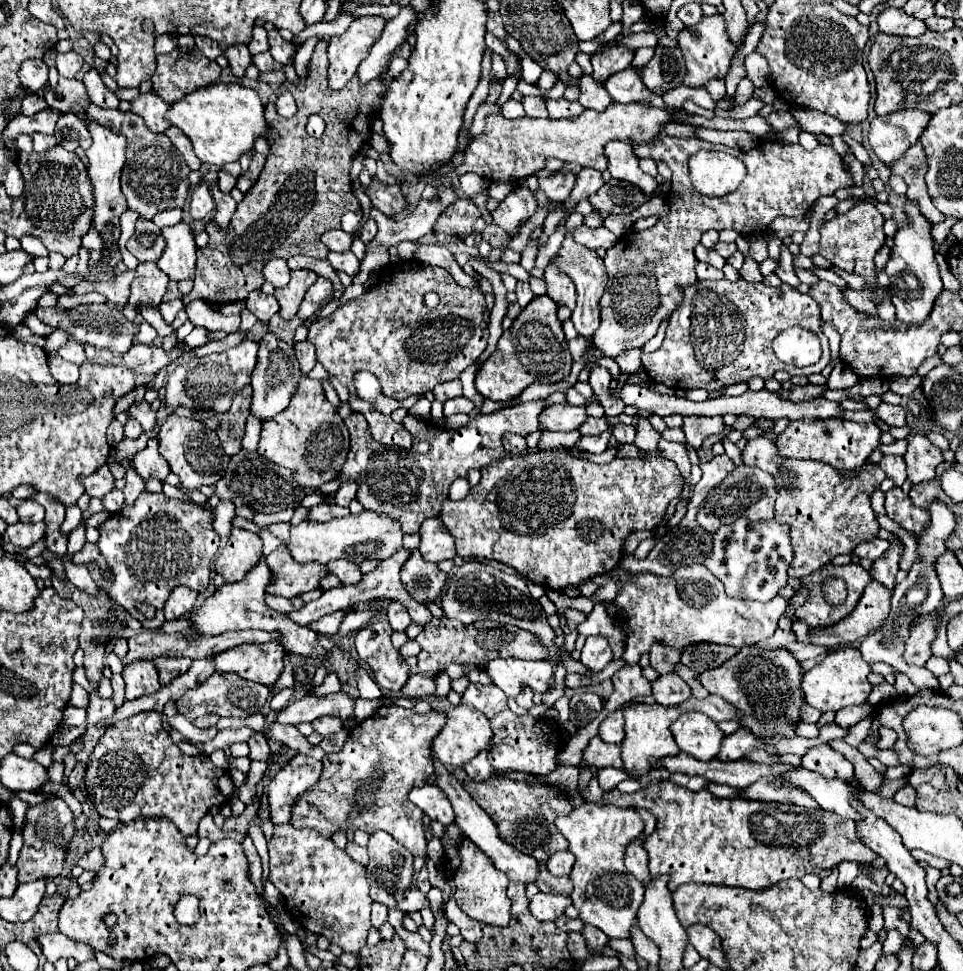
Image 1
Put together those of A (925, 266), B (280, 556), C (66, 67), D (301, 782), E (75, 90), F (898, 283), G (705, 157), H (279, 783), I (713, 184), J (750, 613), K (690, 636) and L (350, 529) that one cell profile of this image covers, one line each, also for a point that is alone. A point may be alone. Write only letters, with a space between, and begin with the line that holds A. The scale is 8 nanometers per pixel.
A F
B
C
D H
E
G I
J K
L

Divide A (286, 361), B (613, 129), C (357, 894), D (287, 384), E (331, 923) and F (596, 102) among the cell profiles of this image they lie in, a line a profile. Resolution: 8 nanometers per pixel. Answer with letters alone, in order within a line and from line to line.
A D
B
C E
F

